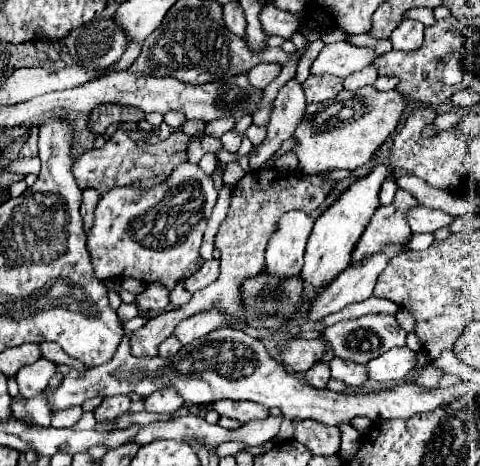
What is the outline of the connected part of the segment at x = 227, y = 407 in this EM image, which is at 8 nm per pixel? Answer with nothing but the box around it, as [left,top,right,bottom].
[213,400,269,422]

